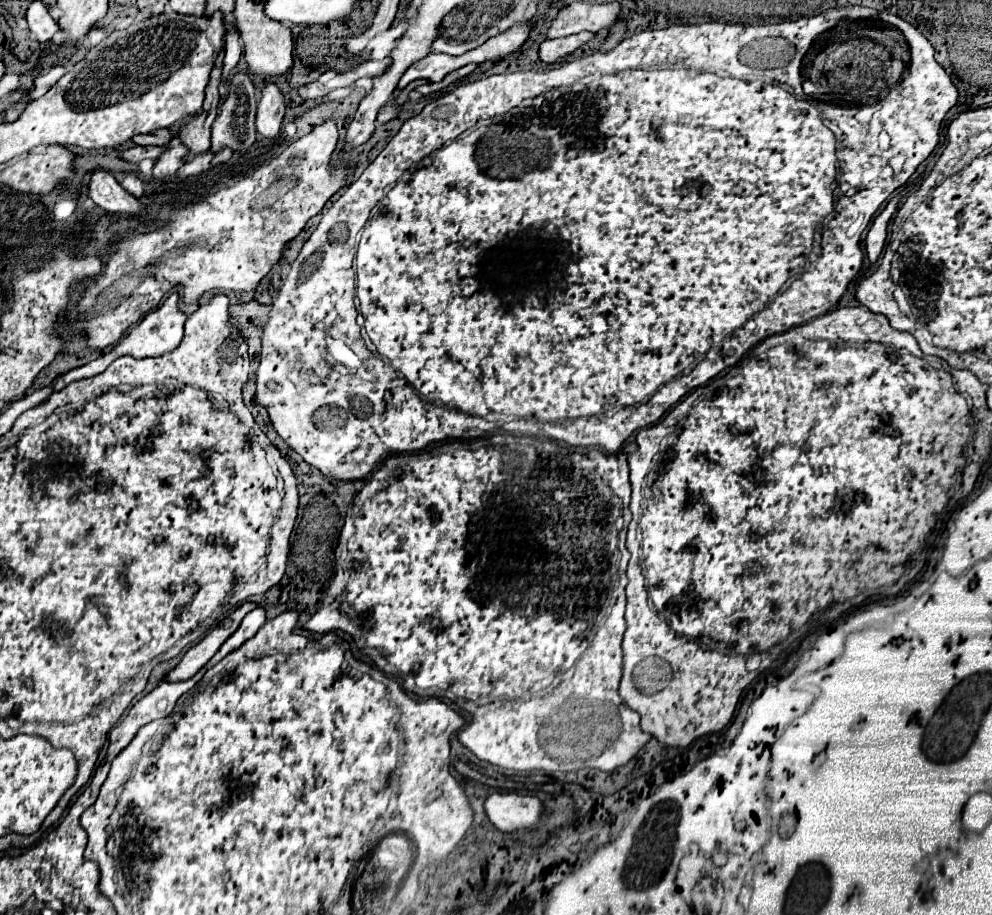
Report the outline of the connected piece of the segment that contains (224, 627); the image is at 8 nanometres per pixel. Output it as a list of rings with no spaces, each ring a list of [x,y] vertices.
[[[251,602],[241,604],[229,618],[225,618],[225,620],[221,622],[219,628],[215,628],[213,632],[209,632],[199,644],[191,646],[191,648],[185,652],[185,656],[181,658],[181,662],[179,662],[173,670],[169,670],[163,680],[167,680],[167,682],[179,682],[179,680],[191,678],[201,666],[205,666],[205,664],[209,662],[209,658],[211,658],[211,656],[221,648],[221,644],[239,628],[239,624],[241,624],[241,620],[245,618],[245,614],[249,614],[253,608],[257,608],[257,606],[251,604]]]

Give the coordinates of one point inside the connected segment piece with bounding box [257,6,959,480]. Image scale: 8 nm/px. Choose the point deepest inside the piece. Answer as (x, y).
(680, 202)

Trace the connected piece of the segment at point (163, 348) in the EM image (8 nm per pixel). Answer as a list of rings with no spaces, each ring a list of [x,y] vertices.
[[[171,294],[171,296],[165,300],[165,304],[161,304],[157,310],[149,312],[149,314],[147,314],[133,330],[129,330],[129,334],[123,336],[121,342],[117,342],[109,352],[101,354],[97,360],[91,360],[89,364],[85,364],[85,366],[81,366],[81,368],[75,368],[75,370],[71,370],[71,372],[65,372],[65,374],[53,384],[53,392],[63,390],[67,384],[71,384],[71,382],[75,382],[75,380],[83,380],[83,378],[91,378],[91,376],[95,376],[95,374],[101,374],[115,358],[119,358],[119,356],[123,356],[123,354],[131,354],[131,356],[135,356],[135,358],[145,358],[145,356],[161,356],[161,354],[165,354],[165,352],[175,350],[175,348],[179,346],[179,342],[183,340],[183,324],[185,324],[185,320],[187,320],[187,316],[179,312],[177,300],[179,300],[177,294]]]

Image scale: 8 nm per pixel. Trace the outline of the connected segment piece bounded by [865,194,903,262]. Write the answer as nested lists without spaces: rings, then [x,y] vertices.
[[[897,194],[895,198],[891,198],[891,202],[885,206],[885,210],[875,218],[867,238],[865,238],[865,248],[867,248],[867,256],[871,262],[875,262],[881,254],[881,250],[884,249],[887,238],[887,224],[891,220],[891,216],[895,214],[897,206],[899,206],[899,200],[903,198],[903,194]]]

